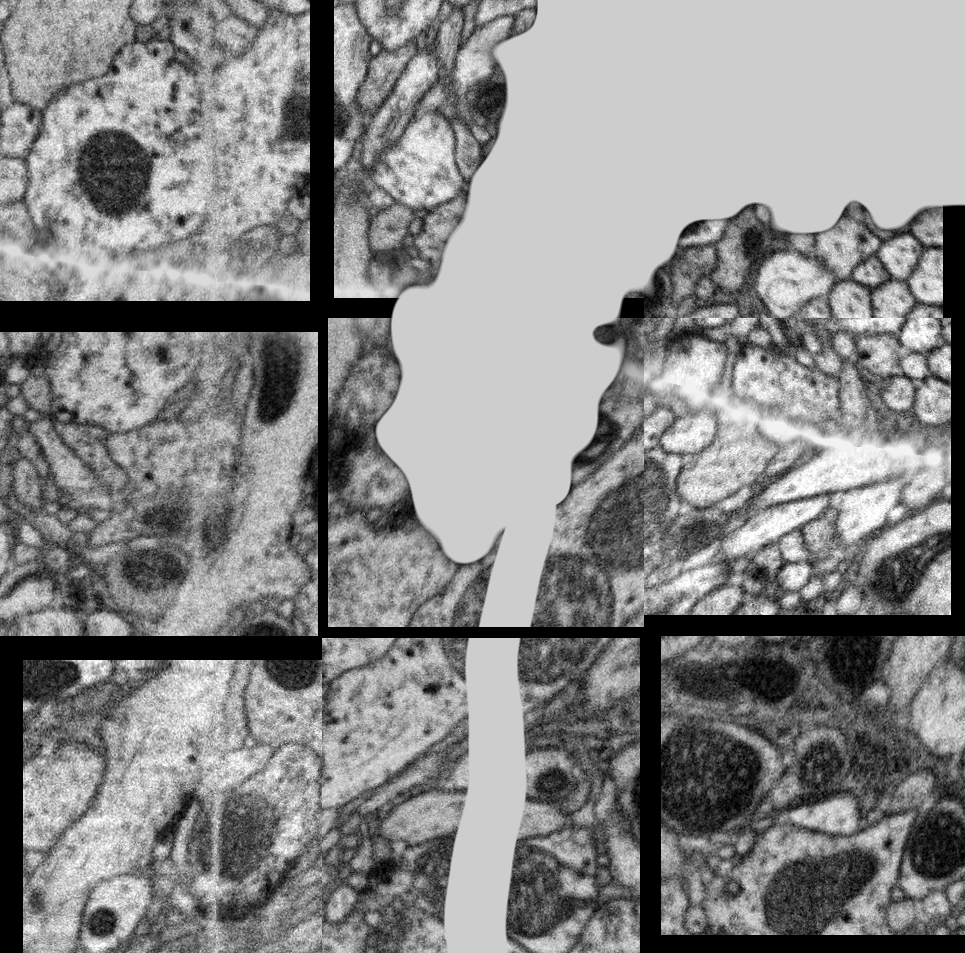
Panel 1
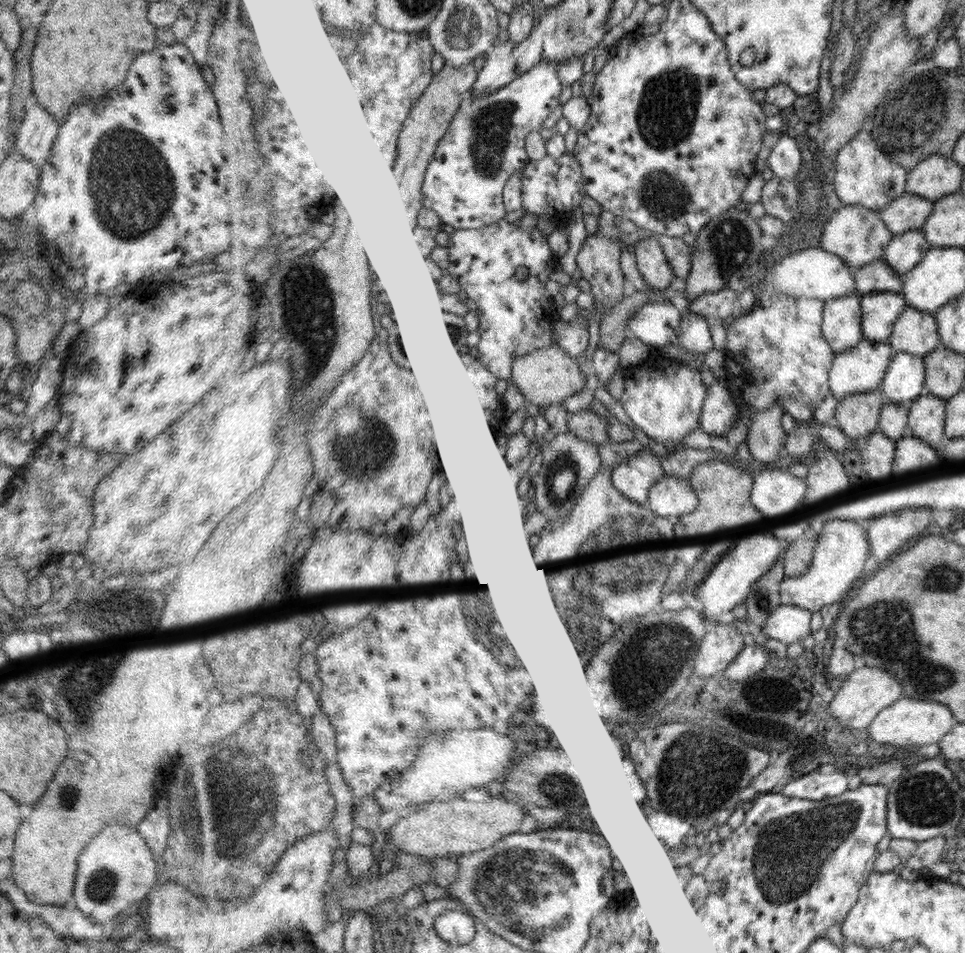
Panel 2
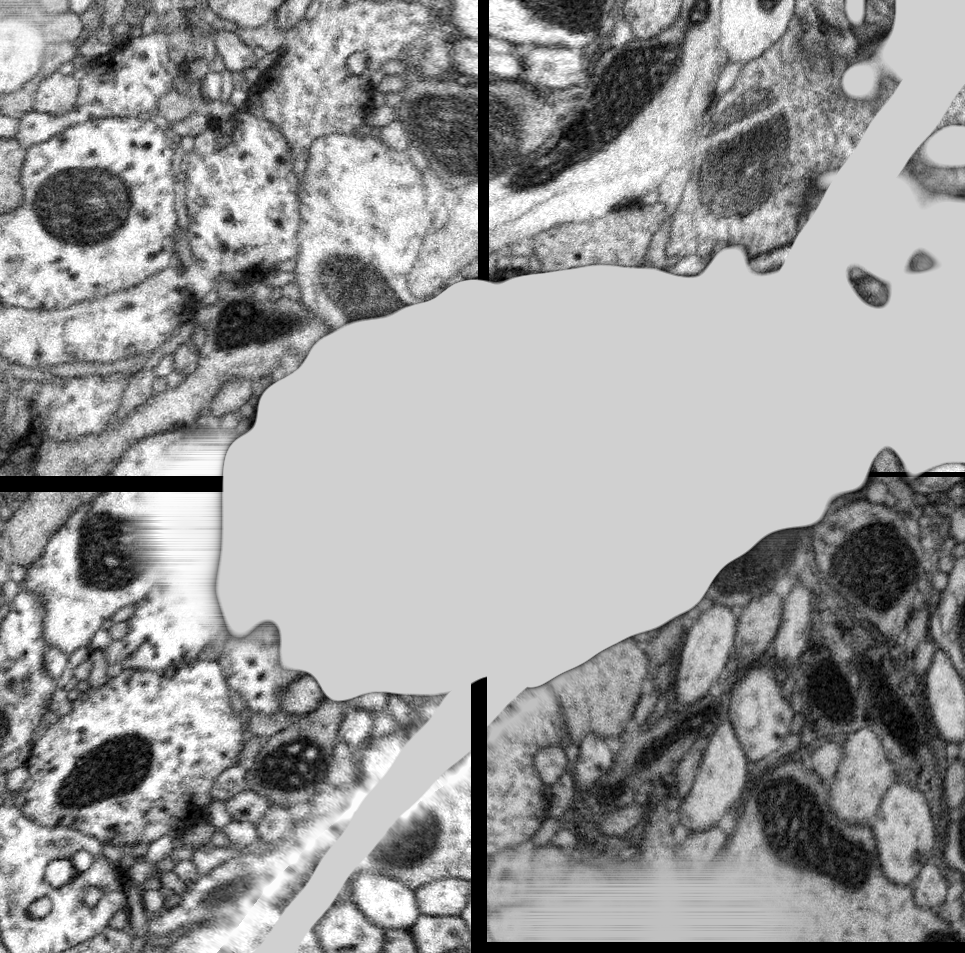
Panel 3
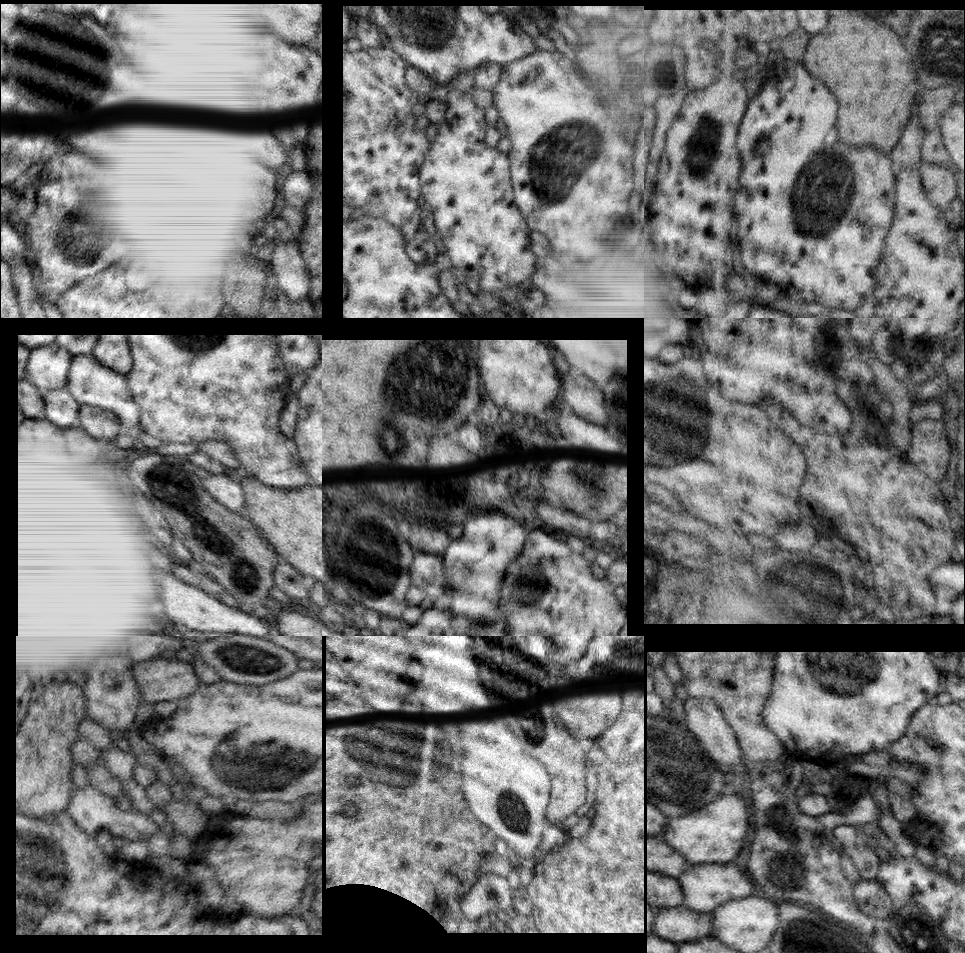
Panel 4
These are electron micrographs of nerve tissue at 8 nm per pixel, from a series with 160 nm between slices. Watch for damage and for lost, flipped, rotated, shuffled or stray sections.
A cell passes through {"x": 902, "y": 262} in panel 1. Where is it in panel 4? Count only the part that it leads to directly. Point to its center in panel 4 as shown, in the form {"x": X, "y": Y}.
{"x": 660, "y": 891}

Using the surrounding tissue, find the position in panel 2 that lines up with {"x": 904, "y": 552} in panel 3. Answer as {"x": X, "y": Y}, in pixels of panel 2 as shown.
{"x": 699, "y": 801}

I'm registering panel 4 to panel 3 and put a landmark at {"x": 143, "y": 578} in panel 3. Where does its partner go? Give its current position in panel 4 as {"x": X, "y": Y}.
{"x": 522, "y": 176}

